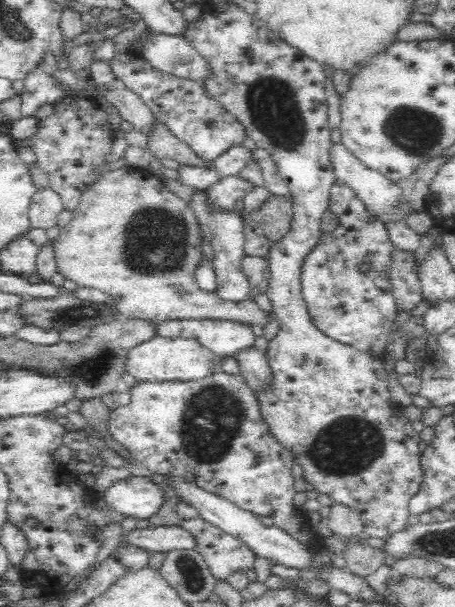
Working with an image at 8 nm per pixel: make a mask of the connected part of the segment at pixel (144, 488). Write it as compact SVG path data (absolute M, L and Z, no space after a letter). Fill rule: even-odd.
M132 475L106 489L104 500L107 506L138 519L148 519L167 503L163 487L151 477Z

